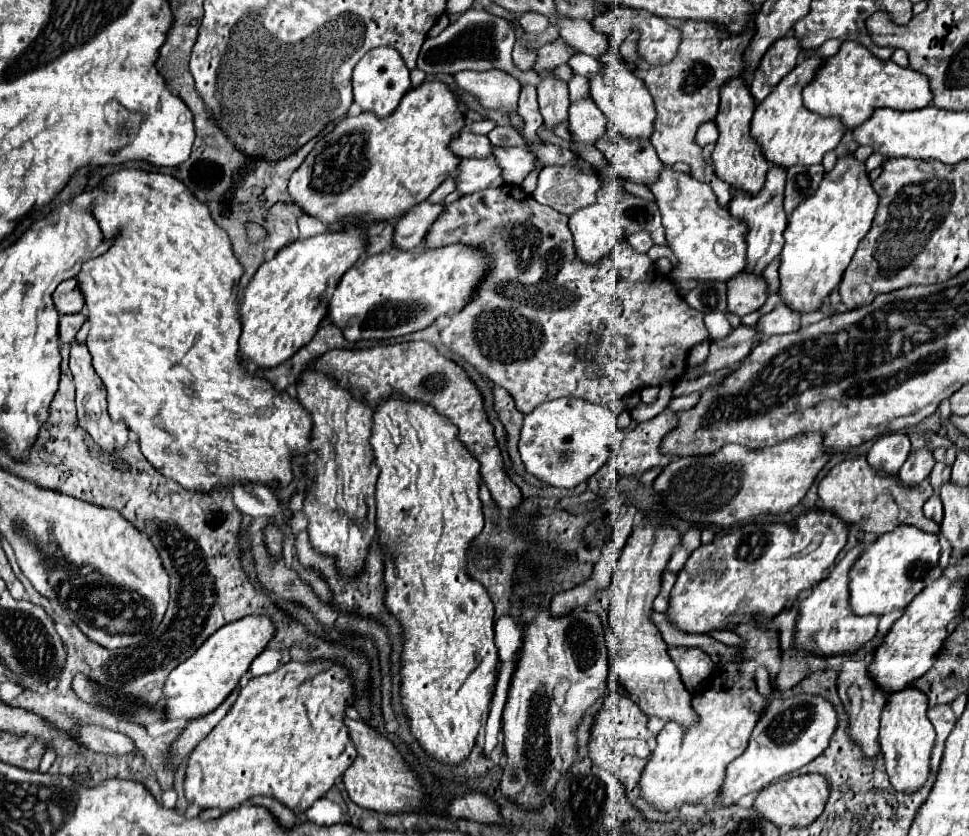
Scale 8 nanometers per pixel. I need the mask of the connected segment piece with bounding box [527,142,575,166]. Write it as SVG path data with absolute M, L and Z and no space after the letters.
M527 142L529 146L531 146L531 150L537 154L537 158L545 164L545 166L549 166L549 164L573 164L573 152L571 150L563 150L563 148L559 148L559 146L553 146L553 144L545 144L545 142L541 142L541 144L537 144L537 146L533 146L531 142Z

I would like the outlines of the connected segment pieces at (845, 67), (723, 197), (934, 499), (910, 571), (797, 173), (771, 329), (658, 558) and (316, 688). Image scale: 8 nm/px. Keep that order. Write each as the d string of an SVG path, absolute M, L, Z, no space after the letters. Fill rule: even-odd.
M843 42L839 52L831 58L825 58L819 70L815 70L811 82L803 88L803 104L807 110L821 116L837 116L843 126L855 128L863 124L875 108L893 108L893 110L919 110L931 102L929 80L927 76L901 68L893 60L879 60L857 42Z
M685 22L681 26L683 40L677 52L677 58L665 66L649 66L647 62L639 60L635 42L637 34L629 34L621 46L619 52L625 60L637 64L637 78L641 78L651 92L657 108L657 120L655 120L655 132L651 136L651 144L655 146L661 160L681 160L689 164L689 176L697 178L699 182L705 182L713 188L719 206L727 208L731 202L731 188L729 184L717 180L713 166L703 162L701 146L695 144L695 132L701 122L713 120L717 116L719 108L719 92L721 86L741 74L743 70L743 50L747 42L741 42L741 34L725 34L725 30L717 30L717 26L709 26L709 22Z
M933 494L927 502L925 502L925 516L935 520L935 522L941 522L943 520L943 504L941 504L941 498L937 494Z
M901 524L895 530L877 536L867 550L855 560L849 570L849 606L857 616L883 616L909 606L909 602L937 580L939 562L939 536L923 532L915 526Z
M791 166L787 168L787 184L785 184L785 214L793 214L793 210L809 198L823 178L823 166Z
M779 302L769 314L761 316L757 322L757 336L775 336L775 334L789 334L799 328L799 314L789 310L783 302Z
M649 514L643 524L633 528L631 538L623 550L619 566L613 574L613 582L609 586L609 622L611 634L607 636L609 642L609 655L612 657L612 668L619 676L623 688L635 696L639 708L647 716L657 716L667 722L681 722L681 726L693 726L697 720L697 712L691 704L691 692L683 686L677 666L667 654L667 644L661 638L655 624L649 620L653 610L653 598L659 592L661 572L665 570L671 550L679 544L679 532L671 526L665 526L663 520ZM633 644L633 648L631 648Z
M289 662L271 674L251 678L241 688L225 718L191 752L183 784L187 802L203 810L217 808L225 814L253 796L271 796L295 814L305 812L317 798L327 794L343 770L355 760L357 752L343 724L345 706L351 698L353 692L347 672L331 662Z

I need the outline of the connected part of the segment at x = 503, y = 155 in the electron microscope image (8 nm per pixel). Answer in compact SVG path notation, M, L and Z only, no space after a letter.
M493 146L493 156L495 156L497 164L501 166L501 176L507 184L519 186L523 182L523 178L535 168L533 154L529 154L523 148Z

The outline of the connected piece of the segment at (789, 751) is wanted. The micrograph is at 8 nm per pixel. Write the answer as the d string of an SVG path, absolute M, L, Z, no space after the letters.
M805 694L787 700L775 700L773 704L769 704L749 738L747 750L727 768L725 782L719 792L719 804L733 806L739 802L739 798L751 792L759 792L783 774L789 774L809 764L827 748L835 726L837 714L833 706L821 696Z

